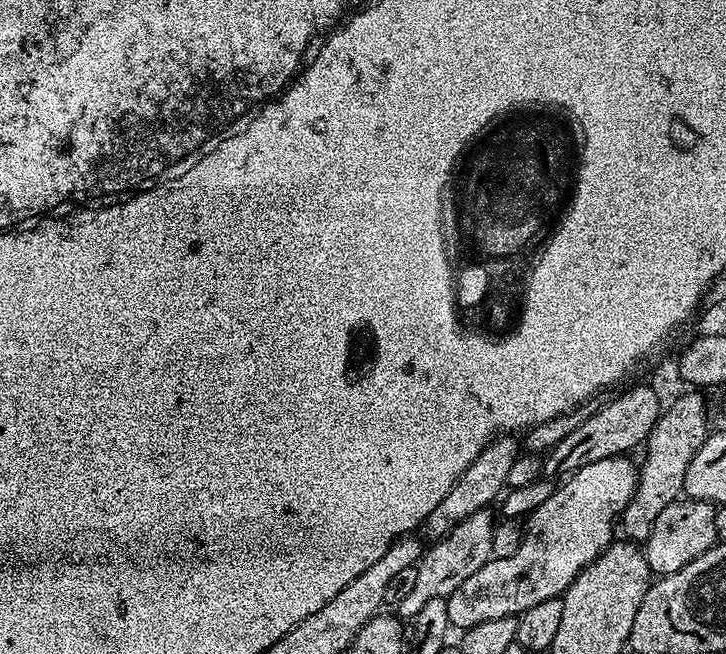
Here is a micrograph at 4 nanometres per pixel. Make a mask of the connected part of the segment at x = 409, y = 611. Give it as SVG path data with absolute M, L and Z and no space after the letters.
M482 508L474 514L470 514L470 518L458 522L458 526L454 526L454 530L450 530L445 536L432 542L432 545L429 543L425 547L419 564L415 565L417 570L415 585L410 594L407 594L406 598L401 600L398 605L401 617L416 616L418 610L422 610L422 606L426 606L426 602L430 602L430 598L448 597L451 592L458 590L458 586L462 586L462 582L466 582L466 578L470 578L470 574L482 570L485 562L493 559L492 529L494 519L492 520L490 513L488 508Z

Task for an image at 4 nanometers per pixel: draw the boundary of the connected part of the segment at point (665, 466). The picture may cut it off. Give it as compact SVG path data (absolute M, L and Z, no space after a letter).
M688 390L672 405L661 411L656 425L652 427L646 443L643 445L644 465L641 463L636 478L636 489L630 502L624 508L624 515L619 517L618 524L624 532L623 539L629 542L643 542L650 538L658 514L666 510L674 501L681 499L686 482L686 470L702 442L710 434L708 428L708 408L699 391Z

